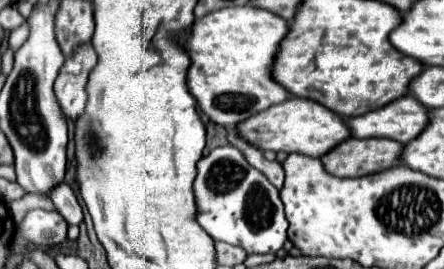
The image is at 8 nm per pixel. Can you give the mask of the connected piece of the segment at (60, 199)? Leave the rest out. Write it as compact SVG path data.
M65 183L57 185L57 189L53 189L53 193L49 193L49 197L51 197L57 213L61 213L69 225L79 225L83 221L81 205L69 185L65 185Z

